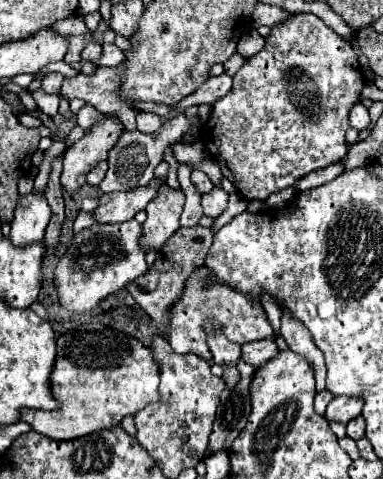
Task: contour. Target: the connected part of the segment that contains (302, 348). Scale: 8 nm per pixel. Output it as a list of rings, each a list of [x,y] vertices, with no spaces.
[[[286,314],[282,316],[282,330],[280,332],[282,332],[282,338],[286,340],[286,344],[290,346],[290,350],[298,352],[300,356],[304,356],[310,362],[314,376],[316,376],[316,390],[318,392],[324,390],[326,388],[324,356],[322,356],[322,352],[318,352],[316,344],[312,342],[310,332],[304,332],[304,328],[296,320],[288,318]]]

